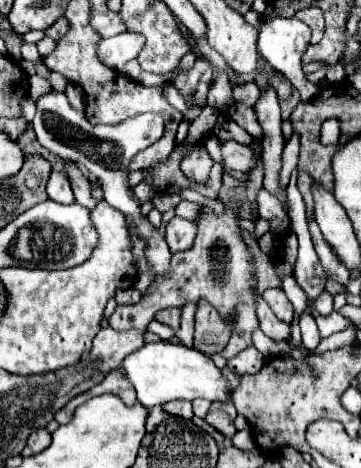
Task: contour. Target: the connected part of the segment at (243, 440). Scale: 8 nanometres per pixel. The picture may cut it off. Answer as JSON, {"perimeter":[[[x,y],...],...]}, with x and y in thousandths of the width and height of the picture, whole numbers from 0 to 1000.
{"perimeter":[[[665,919],[665,923],[654,923],[648,936],[643,936],[643,949],[648,949],[654,957],[670,957],[670,962],[693,962],[693,957],[709,953],[704,932],[698,932],[693,919]]]}

